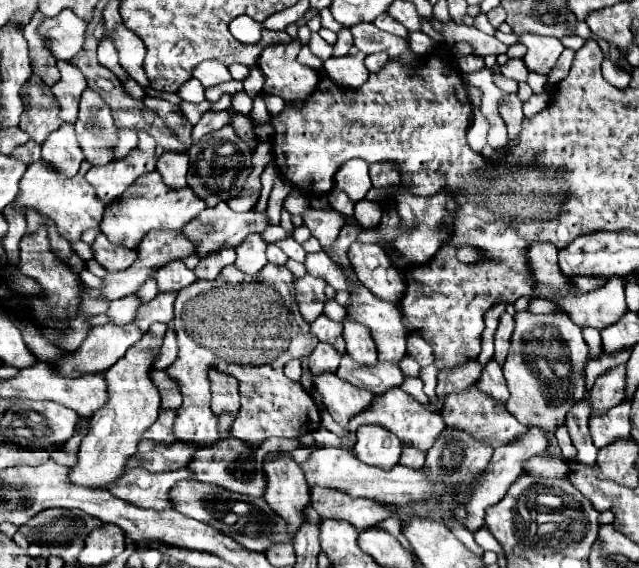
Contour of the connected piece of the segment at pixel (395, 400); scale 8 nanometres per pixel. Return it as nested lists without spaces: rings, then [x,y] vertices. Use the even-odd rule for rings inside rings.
[[[393,387],[381,395],[375,395],[371,405],[349,421],[349,431],[357,431],[357,427],[361,427],[361,425],[383,425],[391,433],[395,433],[401,439],[401,443],[417,447],[421,451],[427,451],[427,447],[431,447],[431,443],[435,443],[435,435],[439,435],[439,431],[443,431],[443,427],[445,427],[439,413],[435,413],[427,405],[419,403],[415,397],[405,393],[401,387]]]

